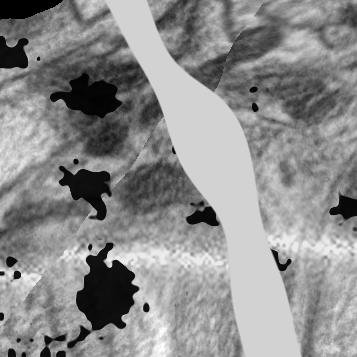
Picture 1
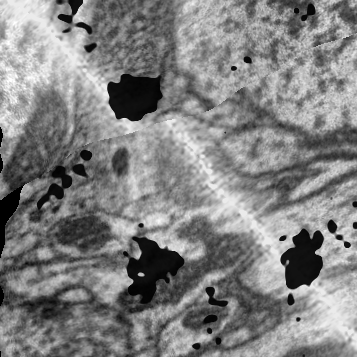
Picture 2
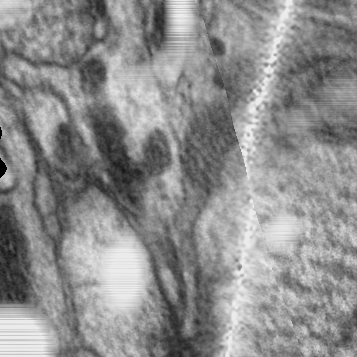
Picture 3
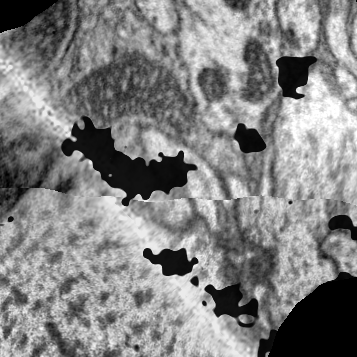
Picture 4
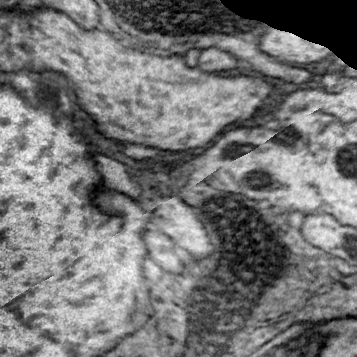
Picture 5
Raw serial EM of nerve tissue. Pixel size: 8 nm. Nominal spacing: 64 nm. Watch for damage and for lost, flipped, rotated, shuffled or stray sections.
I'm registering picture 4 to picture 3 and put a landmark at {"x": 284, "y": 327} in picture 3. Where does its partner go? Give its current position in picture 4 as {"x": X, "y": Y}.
{"x": 158, "y": 306}

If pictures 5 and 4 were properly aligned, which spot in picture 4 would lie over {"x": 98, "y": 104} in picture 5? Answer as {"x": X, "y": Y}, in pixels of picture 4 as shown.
{"x": 265, "y": 221}

